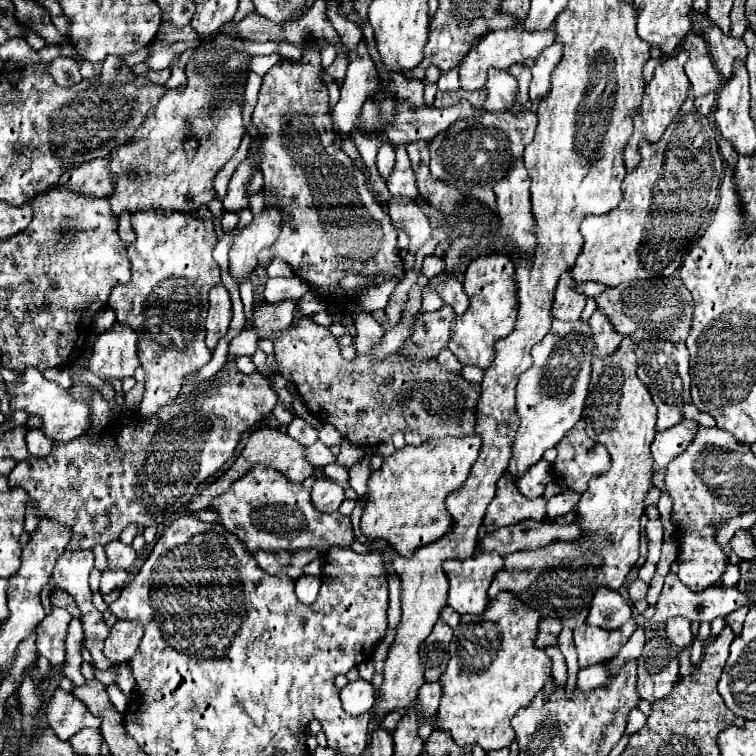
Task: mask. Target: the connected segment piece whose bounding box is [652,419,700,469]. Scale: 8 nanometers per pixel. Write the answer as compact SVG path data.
M682 419L678 425L658 431L652 443L652 457L656 461L654 469L666 467L676 455L680 455L692 443L692 433L696 433L698 427L698 421Z

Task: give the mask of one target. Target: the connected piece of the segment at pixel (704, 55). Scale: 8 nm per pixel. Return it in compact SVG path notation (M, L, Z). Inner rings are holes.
M690 33L684 39L682 49L686 49L690 53L690 59L684 67L686 75L692 83L688 97L698 99L698 97L708 95L708 93L718 93L720 87L722 87L722 75L712 65L712 57L708 55L708 45L706 45L704 37Z

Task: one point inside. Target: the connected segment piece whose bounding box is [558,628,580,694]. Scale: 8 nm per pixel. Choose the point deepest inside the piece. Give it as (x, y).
(565, 640)

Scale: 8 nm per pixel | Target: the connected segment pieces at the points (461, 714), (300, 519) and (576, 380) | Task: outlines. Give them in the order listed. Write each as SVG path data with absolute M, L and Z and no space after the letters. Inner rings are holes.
M500 591L480 617L462 615L450 641L450 663L440 677L444 695L434 727L448 729L460 747L478 743L484 751L510 747L514 729L510 719L544 689L552 659L536 647L542 613L522 603L514 593Z
M256 465L252 467L242 479L238 479L226 493L212 499L210 507L216 507L220 513L220 523L226 527L226 531L234 533L244 541L244 545L256 553L256 549L264 551L300 551L300 549L318 549L322 555L328 553L332 547L350 547L354 541L354 529L350 523L350 517L342 517L338 511L332 515L320 513L310 503L310 489L306 489L300 483L290 483L282 473L278 473L272 467Z
M578 319L576 323L552 321L544 339L532 347L532 367L520 375L516 387L516 413L520 427L512 443L512 459L508 471L514 479L534 465L542 453L556 443L580 421L584 399L592 371L592 331L590 323Z

